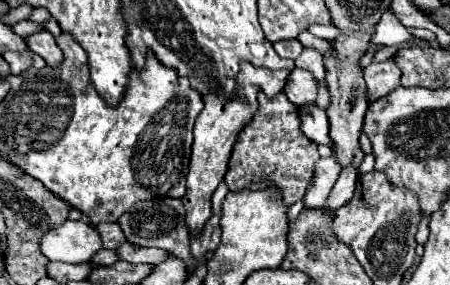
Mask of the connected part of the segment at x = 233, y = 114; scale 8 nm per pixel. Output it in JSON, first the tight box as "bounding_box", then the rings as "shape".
{"bounding_box":[181,63,289,237],"shape":[[[245,63],[245,71],[239,75],[241,91],[237,91],[237,99],[221,99],[221,95],[205,95],[205,109],[195,121],[193,129],[193,153],[189,161],[189,173],[187,173],[187,193],[181,199],[183,207],[187,211],[185,225],[193,237],[201,235],[207,219],[211,217],[211,195],[219,187],[219,183],[225,177],[227,163],[229,163],[229,151],[233,149],[233,139],[237,139],[237,131],[249,123],[253,117],[253,107],[257,105],[257,87],[265,91],[265,95],[273,97],[279,91],[283,91],[285,81],[289,77],[289,71],[271,71],[271,69],[257,69],[249,67]]]}

